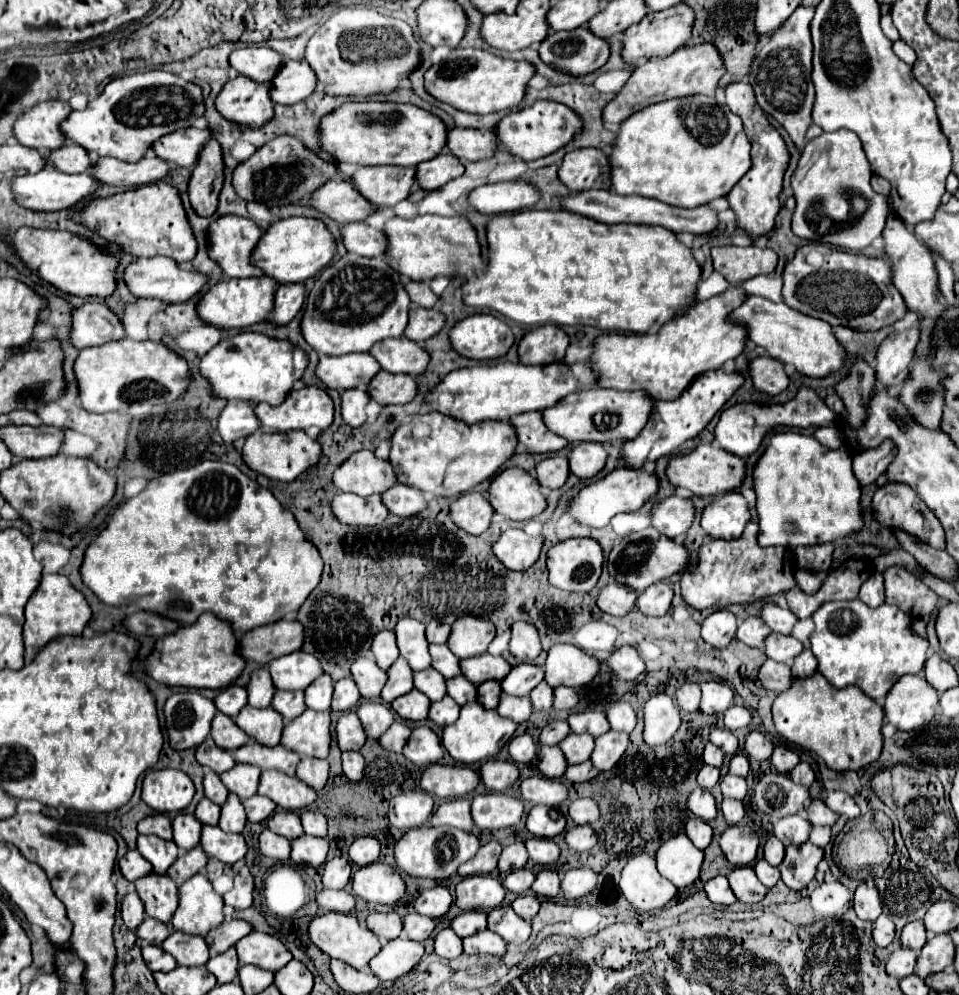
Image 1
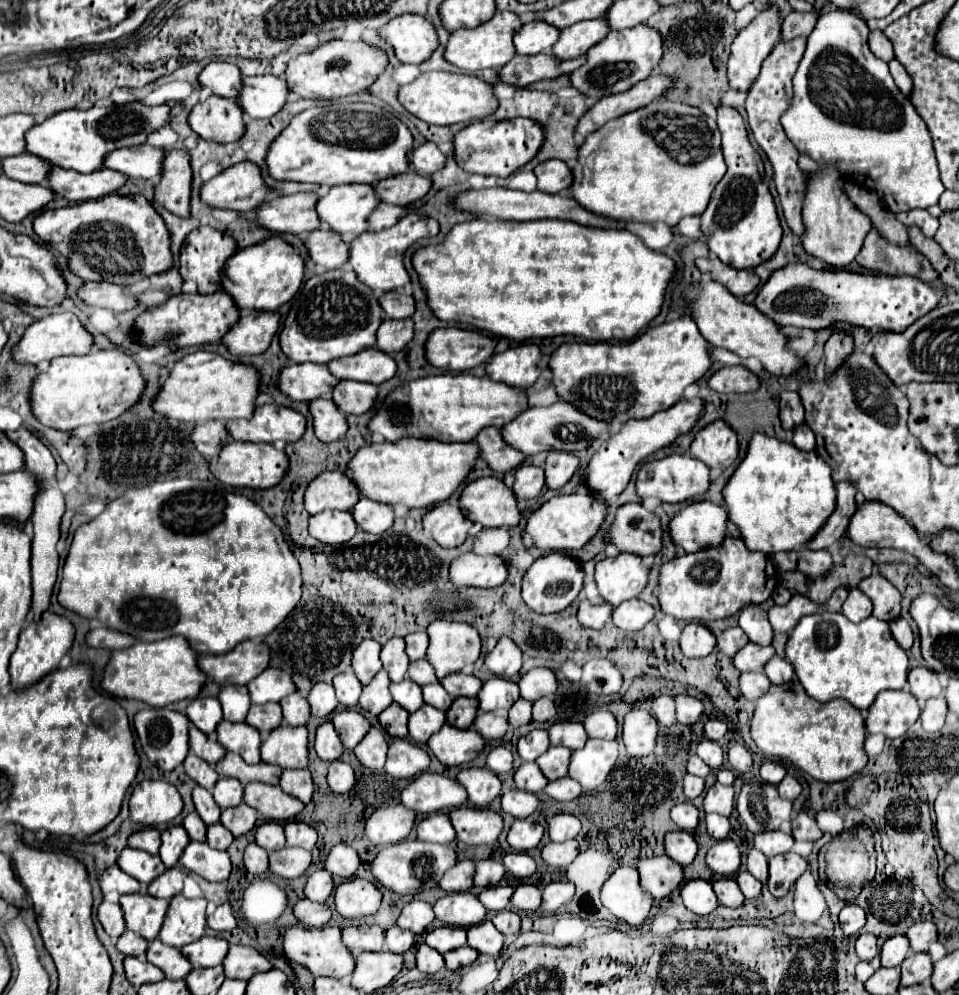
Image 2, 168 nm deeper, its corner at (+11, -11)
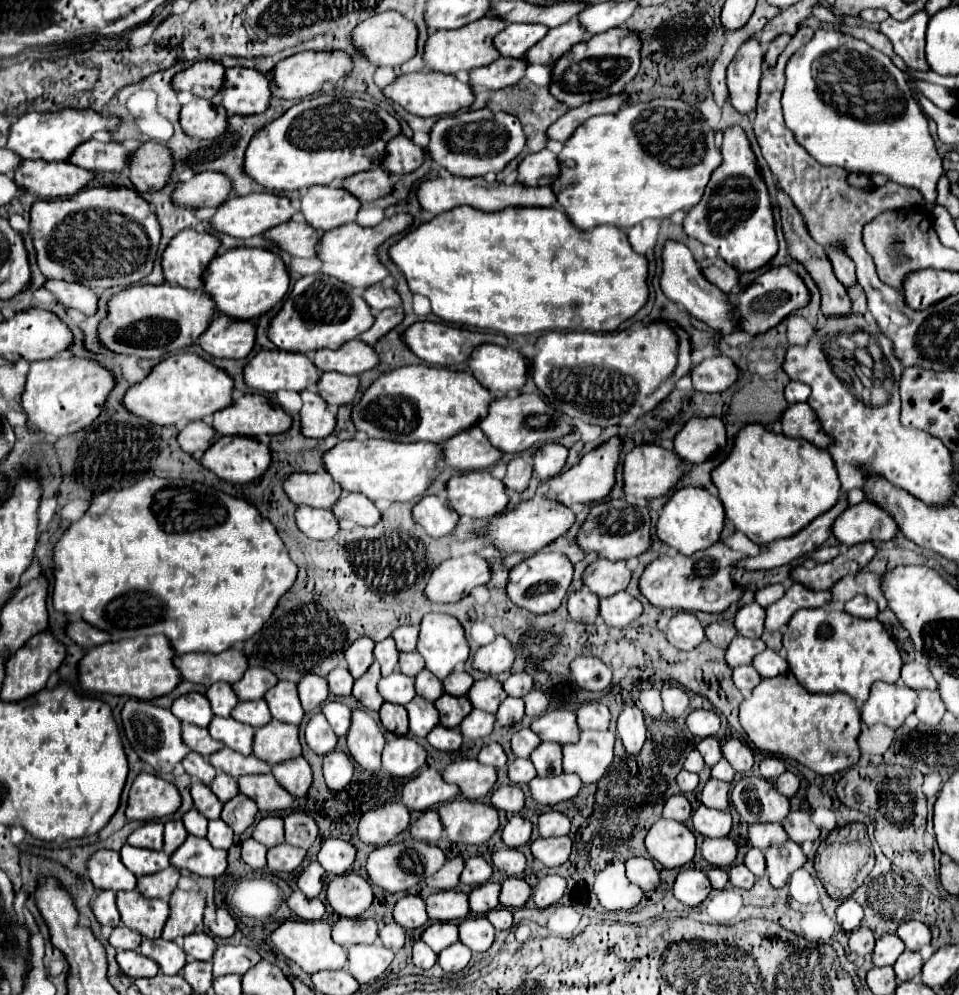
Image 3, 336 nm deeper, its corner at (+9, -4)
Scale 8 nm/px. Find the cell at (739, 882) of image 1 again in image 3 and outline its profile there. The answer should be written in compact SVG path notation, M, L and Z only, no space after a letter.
M710 868L708 878L710 878L712 888L722 890L722 888L728 886L728 870L724 870L724 868Z

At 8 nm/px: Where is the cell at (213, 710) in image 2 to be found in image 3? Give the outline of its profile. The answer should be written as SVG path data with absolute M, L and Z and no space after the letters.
M190 692L190 694L180 696L178 700L174 700L170 710L182 722L190 722L190 724L196 724L202 728L208 728L208 722L212 722L212 718L214 718L208 698L200 692Z

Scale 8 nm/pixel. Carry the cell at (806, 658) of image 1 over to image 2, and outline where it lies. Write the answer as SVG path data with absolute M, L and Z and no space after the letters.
M774 655L774 657L764 665L764 673L766 673L766 677L768 677L772 683L776 683L776 685L782 685L782 683L794 679L794 669L792 669L792 665L790 665L786 659L778 657L778 655Z

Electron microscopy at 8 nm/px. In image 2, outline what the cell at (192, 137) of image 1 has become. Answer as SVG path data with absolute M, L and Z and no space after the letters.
M134 145L134 147L110 151L104 157L102 167L114 169L130 179L156 181L162 173L162 157L164 153L150 145Z

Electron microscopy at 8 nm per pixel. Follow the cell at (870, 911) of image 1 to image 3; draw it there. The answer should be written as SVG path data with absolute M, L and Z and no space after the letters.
M848 898L848 900L844 900L844 902L838 906L836 916L838 916L838 924L840 924L844 930L850 932L850 930L854 930L856 926L860 926L864 912L862 912L862 906L860 906L858 902L854 902L852 898Z

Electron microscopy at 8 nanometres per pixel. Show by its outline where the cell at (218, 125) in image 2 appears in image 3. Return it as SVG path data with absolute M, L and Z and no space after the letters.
M196 98L186 106L182 106L180 124L184 132L192 138L214 140L226 132L228 114L222 108L214 106L210 100Z

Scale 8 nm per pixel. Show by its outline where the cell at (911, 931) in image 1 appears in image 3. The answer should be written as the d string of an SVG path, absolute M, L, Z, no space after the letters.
M886 934L876 940L874 966L892 966L896 958L904 952L904 942L896 934Z

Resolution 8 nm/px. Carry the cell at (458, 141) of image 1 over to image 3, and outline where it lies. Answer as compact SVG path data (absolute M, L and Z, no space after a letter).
M396 136L392 142L388 142L388 156L384 158L382 166L394 176L404 176L422 166L426 158L428 158L426 148L416 146L406 136Z

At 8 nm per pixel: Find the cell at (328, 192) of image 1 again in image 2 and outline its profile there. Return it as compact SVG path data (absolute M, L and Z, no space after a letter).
M296 193L270 199L254 211L254 223L272 233L310 233L320 227L320 219L314 211L316 201L316 193Z

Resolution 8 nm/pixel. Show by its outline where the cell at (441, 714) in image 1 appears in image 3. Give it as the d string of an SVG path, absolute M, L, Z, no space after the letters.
M416 696L412 702L406 704L408 718L410 718L410 732L416 738L426 738L428 732L440 722L440 714L432 702L426 698Z

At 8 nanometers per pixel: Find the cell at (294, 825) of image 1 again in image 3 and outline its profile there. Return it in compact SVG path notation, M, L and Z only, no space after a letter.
M266 816L262 818L252 834L254 840L258 840L260 844L264 844L266 848L278 846L284 842L284 826L282 826L282 818L280 816Z

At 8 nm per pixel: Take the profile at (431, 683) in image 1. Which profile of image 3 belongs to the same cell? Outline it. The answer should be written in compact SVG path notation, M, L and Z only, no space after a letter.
M392 672L390 676L382 678L378 684L378 690L386 702L402 704L402 706L406 706L416 696L414 678L404 676L402 672Z

